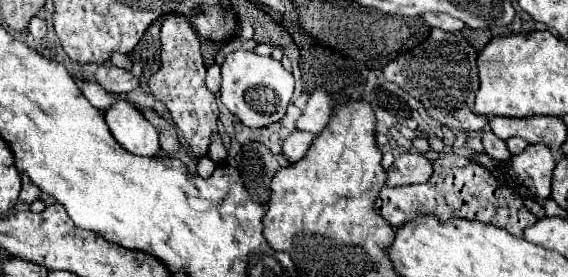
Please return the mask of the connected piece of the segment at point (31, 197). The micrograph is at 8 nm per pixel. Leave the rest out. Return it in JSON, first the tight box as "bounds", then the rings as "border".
{"bounds":[20,174,40,204],"border":[[[22,174],[22,190],[20,190],[20,200],[22,200],[22,202],[26,202],[26,204],[32,204],[34,200],[38,200],[38,196],[40,196],[38,186],[34,186],[34,184],[30,182],[30,178],[28,178],[26,174]]]}

